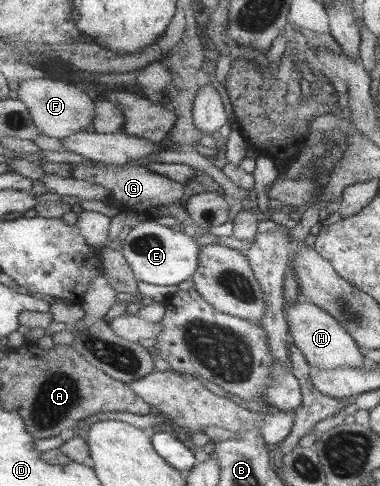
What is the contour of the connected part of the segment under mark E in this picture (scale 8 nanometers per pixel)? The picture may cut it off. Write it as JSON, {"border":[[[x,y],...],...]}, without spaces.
{"border":[[[153,219],[133,227],[118,245],[138,280],[157,286],[177,285],[191,280],[198,270],[202,254],[201,244],[195,238],[187,236],[182,230],[158,224]]]}

